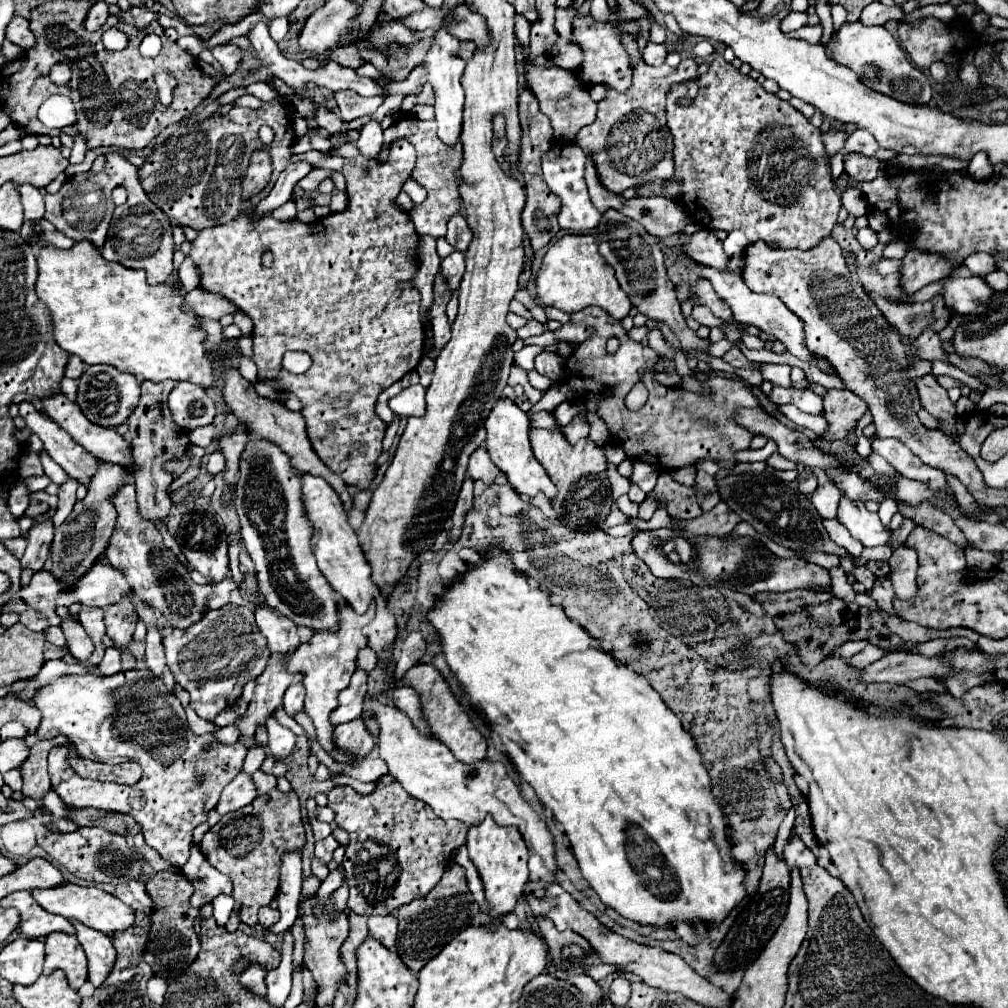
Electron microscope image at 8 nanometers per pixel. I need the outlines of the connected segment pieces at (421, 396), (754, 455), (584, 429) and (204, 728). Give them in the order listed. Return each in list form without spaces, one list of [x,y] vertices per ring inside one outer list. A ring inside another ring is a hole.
[[[411,385],[389,399],[389,407],[399,417],[421,417],[425,413],[425,387]]]
[[[769,440],[767,444],[761,449],[748,449],[745,451],[737,452],[735,455],[735,459],[737,459],[737,462],[764,462],[775,450],[777,450],[776,443],[772,440]]]
[[[575,421],[575,423],[567,425],[567,427],[563,427],[563,433],[569,439],[569,443],[577,443],[581,437],[589,435],[589,425],[583,423],[583,421]]]
[[[187,707],[185,711],[187,711],[189,729],[191,729],[195,735],[205,735],[205,733],[213,733],[213,731],[215,731],[215,723],[207,723],[207,721],[201,719],[191,707]]]

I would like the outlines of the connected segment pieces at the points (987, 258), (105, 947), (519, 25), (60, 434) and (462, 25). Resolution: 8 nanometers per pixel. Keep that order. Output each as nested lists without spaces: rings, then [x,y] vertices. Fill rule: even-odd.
[[[975,253],[971,257],[965,259],[965,267],[973,273],[973,275],[989,275],[993,269],[997,269],[993,255],[985,255],[985,253]]]
[[[71,921],[77,929],[77,939],[87,955],[87,969],[89,969],[89,981],[99,987],[103,979],[109,975],[113,963],[115,963],[115,947],[111,945],[111,939],[105,933],[99,933],[79,921]]]
[[[515,15],[515,35],[519,39],[519,43],[525,47],[529,41],[529,21],[523,15]]]
[[[19,403],[19,415],[23,417],[27,429],[41,437],[47,453],[59,463],[65,473],[79,483],[89,485],[93,473],[97,471],[97,463],[91,453],[87,453],[79,443],[75,443],[57,423],[53,423],[45,413],[37,411],[33,403]]]
[[[467,5],[455,7],[455,23],[451,33],[459,39],[471,39],[479,49],[485,49],[491,43],[491,35],[487,35],[487,23],[479,13],[467,9]]]

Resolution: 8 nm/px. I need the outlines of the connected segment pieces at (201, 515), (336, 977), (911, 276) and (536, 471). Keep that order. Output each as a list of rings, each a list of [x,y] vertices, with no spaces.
[[[195,507],[195,509],[187,511],[175,531],[175,537],[181,547],[181,553],[187,557],[189,565],[195,571],[199,571],[211,583],[219,583],[219,581],[227,579],[227,575],[229,575],[229,557],[227,557],[229,543],[227,543],[223,521],[219,519],[219,515],[213,509]]]
[[[309,897],[305,903],[303,903],[303,923],[305,923],[305,961],[307,961],[307,967],[311,969],[315,981],[317,981],[317,1007],[325,1007],[325,1005],[333,1005],[333,999],[335,999],[335,993],[341,989],[343,983],[347,983],[347,969],[345,969],[345,963],[341,959],[341,945],[345,943],[347,939],[347,915],[341,913],[339,917],[329,917],[327,911],[323,913],[321,919],[315,919],[311,915],[311,905],[313,905],[313,897]]]
[[[909,249],[907,255],[901,259],[901,289],[911,295],[929,283],[947,277],[951,271],[953,267],[941,255]]]
[[[501,397],[495,403],[495,409],[491,409],[491,413],[487,415],[487,421],[485,421],[483,427],[487,431],[485,449],[491,457],[491,461],[507,475],[513,489],[519,491],[521,495],[527,495],[527,497],[533,497],[535,493],[543,491],[549,499],[553,499],[555,493],[557,493],[555,485],[551,483],[549,475],[543,471],[543,467],[539,465],[539,461],[533,457],[533,451],[531,451],[527,413],[523,413],[511,399]]]

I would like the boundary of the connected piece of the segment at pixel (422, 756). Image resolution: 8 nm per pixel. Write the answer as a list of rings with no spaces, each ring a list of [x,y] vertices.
[[[367,697],[367,701],[379,725],[379,757],[387,763],[389,775],[397,779],[411,797],[431,805],[441,819],[459,819],[467,825],[477,825],[489,813],[499,825],[515,825],[529,849],[531,879],[555,881],[557,863],[553,855],[553,837],[533,807],[523,801],[519,787],[507,775],[503,763],[483,759],[465,765],[457,761],[439,739],[415,731],[413,721],[401,709],[395,709],[395,705],[383,705],[377,697]]]

